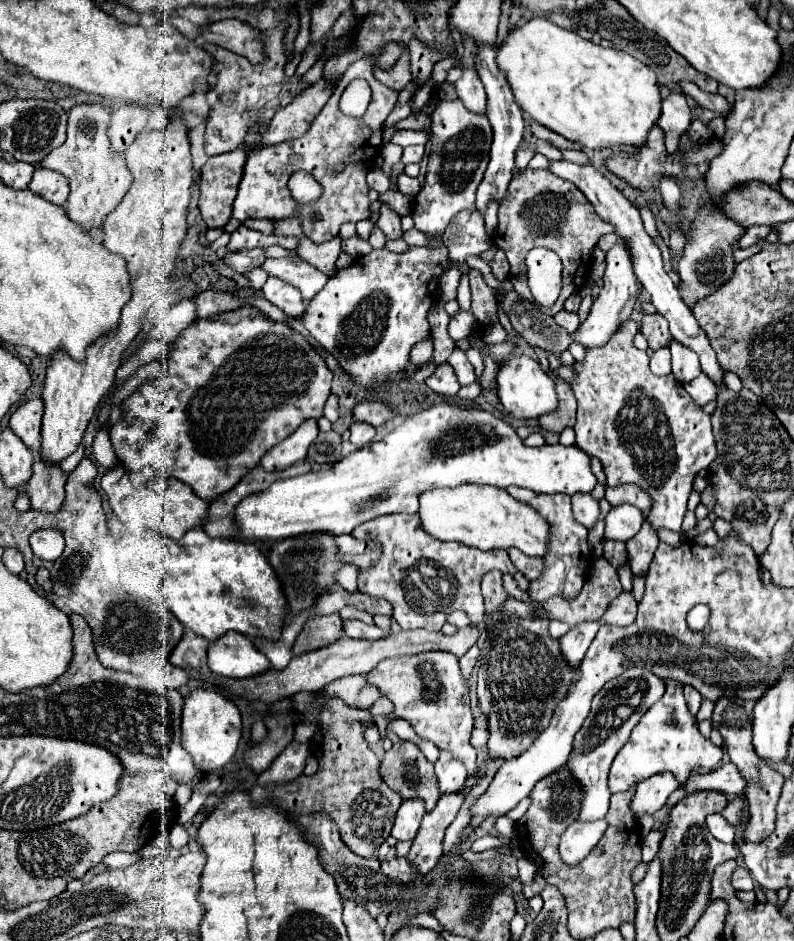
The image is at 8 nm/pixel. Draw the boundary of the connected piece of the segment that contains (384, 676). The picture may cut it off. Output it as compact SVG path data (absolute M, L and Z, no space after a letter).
M438 650L388 658L368 674L368 682L376 684L380 694L394 702L394 716L408 720L422 740L430 740L438 748L454 752L466 764L468 774L476 770L476 750L470 744L474 716L470 710L468 682L460 672L456 656Z

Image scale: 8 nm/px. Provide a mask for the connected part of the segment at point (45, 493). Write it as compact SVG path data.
M34 460L32 468L32 478L28 484L24 484L22 494L30 498L30 504L34 510L40 512L56 512L62 508L66 500L66 474L60 470L60 466L50 466L44 464L42 460Z

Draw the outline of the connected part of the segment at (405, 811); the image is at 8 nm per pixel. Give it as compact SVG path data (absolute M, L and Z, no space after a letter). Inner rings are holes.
M404 800L396 814L392 836L396 840L412 840L420 828L422 816L424 816L424 804L420 804L420 800Z

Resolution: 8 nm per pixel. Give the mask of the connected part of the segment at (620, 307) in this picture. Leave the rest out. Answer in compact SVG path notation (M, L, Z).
M618 240L618 244L606 254L606 274L604 274L604 286L600 290L600 296L594 300L588 318L572 334L572 342L582 344L584 348L604 346L616 334L616 328L620 328L620 324L624 324L630 318L632 308L640 296L640 288L642 288L642 284L636 280L630 254L628 254L624 242Z

